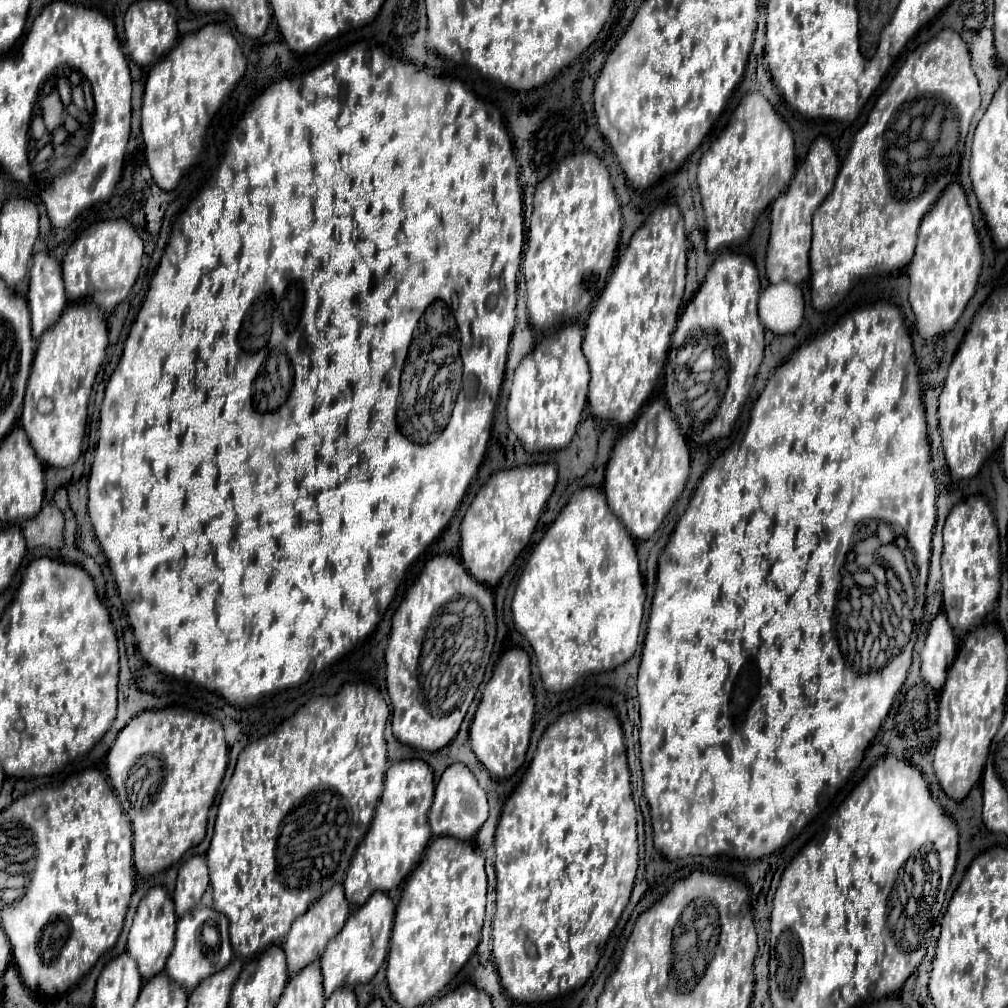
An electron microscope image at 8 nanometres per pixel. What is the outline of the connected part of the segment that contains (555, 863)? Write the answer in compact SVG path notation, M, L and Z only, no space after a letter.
M587 703L581 705L575 711L563 713L555 723L551 723L533 755L533 761L521 779L521 783L515 787L515 791L505 801L497 833L495 833L495 871L497 871L497 911L493 917L493 959L501 977L501 985L505 991L523 1003L531 1001L545 1001L549 997L555 997L559 993L565 993L569 989L581 987L593 973L597 961L599 961L599 943L605 943L611 931L615 929L635 883L637 875L637 819L635 819L635 803L631 797L631 773L627 767L627 749L623 739L623 729L617 717L615 707L605 707L599 703Z

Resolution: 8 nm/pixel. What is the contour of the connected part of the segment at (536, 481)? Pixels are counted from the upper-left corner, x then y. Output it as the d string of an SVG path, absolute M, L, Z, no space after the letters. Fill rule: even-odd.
M517 465L495 471L479 489L461 521L461 561L465 569L479 581L495 585L513 565L515 557L525 549L529 537L539 521L539 515L555 487L557 467L545 465Z

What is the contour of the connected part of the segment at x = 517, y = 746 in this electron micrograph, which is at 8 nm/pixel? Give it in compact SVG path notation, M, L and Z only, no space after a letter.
M511 647L501 655L499 663L495 665L469 729L473 753L491 773L491 777L505 779L513 775L525 761L533 729L533 713L535 697L531 689L531 661L529 655L521 651L521 647Z

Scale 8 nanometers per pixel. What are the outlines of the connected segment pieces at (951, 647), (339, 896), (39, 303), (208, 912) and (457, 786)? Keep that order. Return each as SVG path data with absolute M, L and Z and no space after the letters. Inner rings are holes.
M943 611L929 625L925 647L921 651L921 675L935 691L945 685L947 671L957 655L957 637Z
M337 883L337 885L333 885L333 889L329 889L329 893L321 895L321 901L315 901L301 917L297 917L297 921L293 921L289 933L285 935L285 941L283 941L283 951L285 951L287 967L291 973L297 973L305 965L319 961L329 939L333 939L343 929L349 911L351 911L349 901L345 899L341 883Z
M35 253L29 267L27 303L31 311L33 335L39 339L45 329L57 323L67 305L65 287L61 281L61 265L47 253Z
M199 905L177 921L175 947L165 965L165 973L171 981L183 985L191 993L205 977L221 971L231 959L233 959L233 949L231 949L231 941L229 941L227 917L223 913L217 913L211 907Z
M463 763L449 765L437 783L435 799L433 799L433 805L429 811L429 823L431 823L433 835L435 837L451 835L457 839L471 841L471 839L475 839L477 829L485 823L485 819L487 819L487 795L479 787L475 775Z

